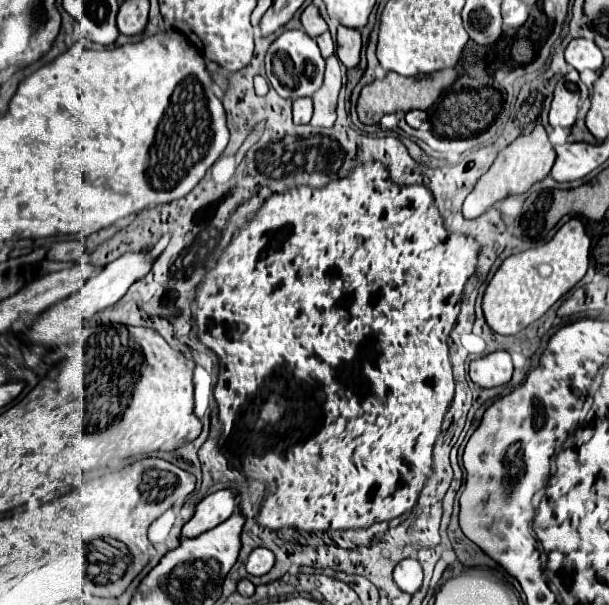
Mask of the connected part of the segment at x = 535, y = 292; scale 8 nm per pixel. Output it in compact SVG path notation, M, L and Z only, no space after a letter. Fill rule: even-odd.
M571 218L569 222L565 222L559 232L553 236L553 240L537 244L525 251L509 256L501 268L495 272L493 280L489 282L487 290L485 290L485 298L483 298L483 312L485 312L485 320L489 324L489 328L497 334L503 336L513 336L517 332L521 332L523 328L527 328L529 324L533 324L535 320L539 320L563 294L567 294L587 272L590 265L590 254L592 249L592 240L587 236L583 224L577 218ZM541 264L551 266L551 274L549 276L541 276L537 270Z

